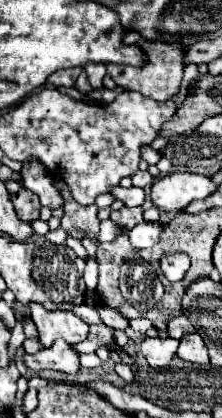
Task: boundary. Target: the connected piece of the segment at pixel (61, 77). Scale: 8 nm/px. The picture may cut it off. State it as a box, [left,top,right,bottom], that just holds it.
[49,69,83,87]

